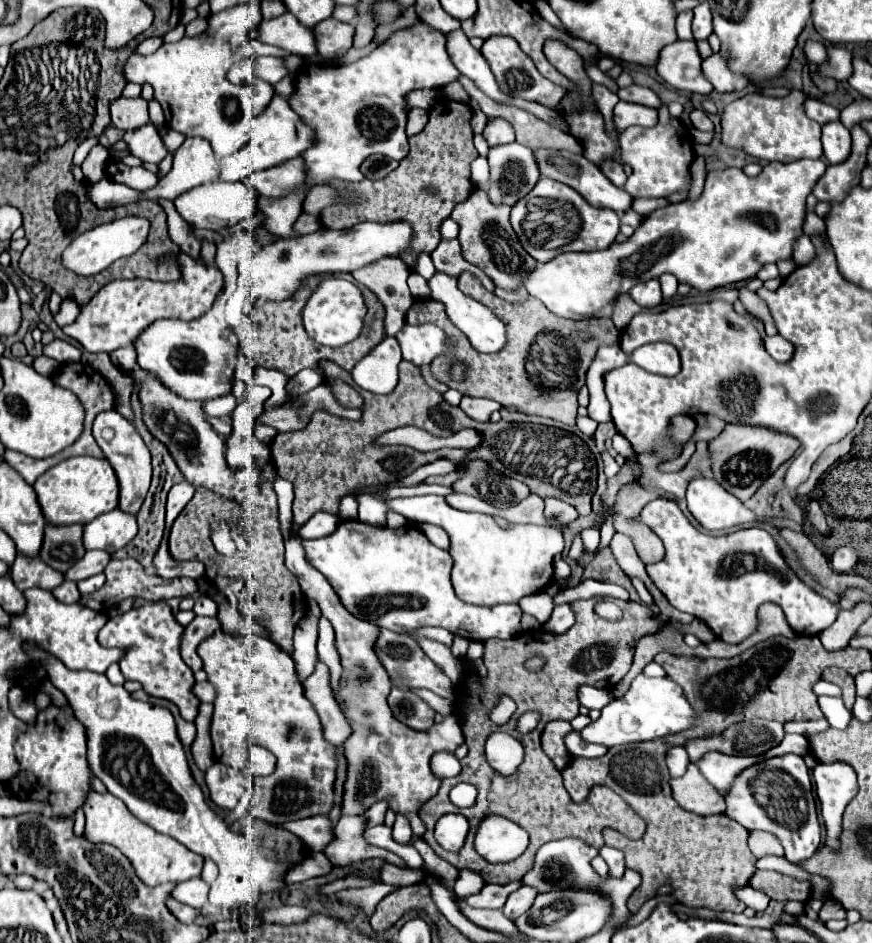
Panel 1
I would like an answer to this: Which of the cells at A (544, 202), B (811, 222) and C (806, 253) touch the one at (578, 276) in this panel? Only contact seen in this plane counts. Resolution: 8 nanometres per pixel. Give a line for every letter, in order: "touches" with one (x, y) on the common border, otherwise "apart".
A: touches (576, 251)
B: touches (803, 221)
C: touches (794, 244)

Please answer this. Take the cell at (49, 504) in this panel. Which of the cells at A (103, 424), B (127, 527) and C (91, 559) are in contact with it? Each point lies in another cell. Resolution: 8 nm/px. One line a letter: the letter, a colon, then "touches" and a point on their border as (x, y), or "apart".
A: touches (116, 477)
B: touches (101, 514)
C: apart

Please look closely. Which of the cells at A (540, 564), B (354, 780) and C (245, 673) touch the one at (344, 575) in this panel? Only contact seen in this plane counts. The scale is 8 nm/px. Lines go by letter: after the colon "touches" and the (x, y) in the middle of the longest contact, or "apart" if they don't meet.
A: touches (467, 601)
B: touches (334, 589)
C: apart

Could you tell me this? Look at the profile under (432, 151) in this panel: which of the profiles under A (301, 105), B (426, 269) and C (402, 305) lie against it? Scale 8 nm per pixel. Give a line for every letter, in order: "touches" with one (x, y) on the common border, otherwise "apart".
A: touches (408, 150)
B: touches (417, 255)
C: touches (404, 262)

